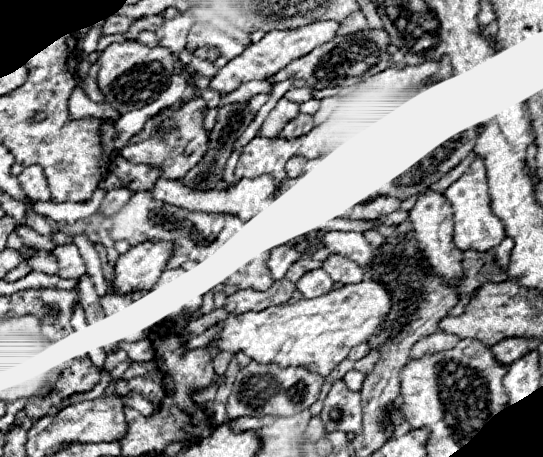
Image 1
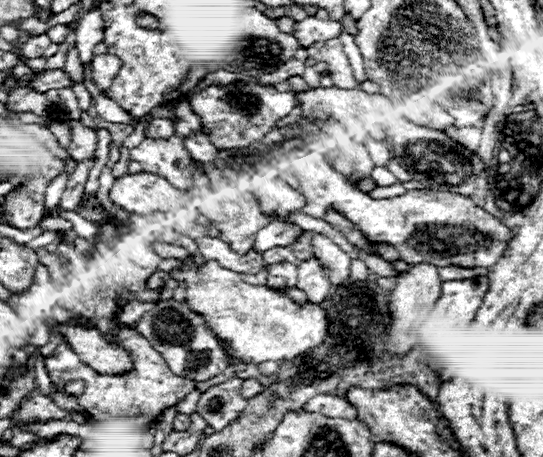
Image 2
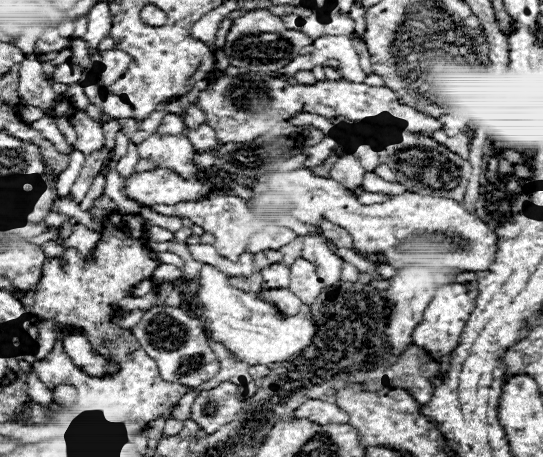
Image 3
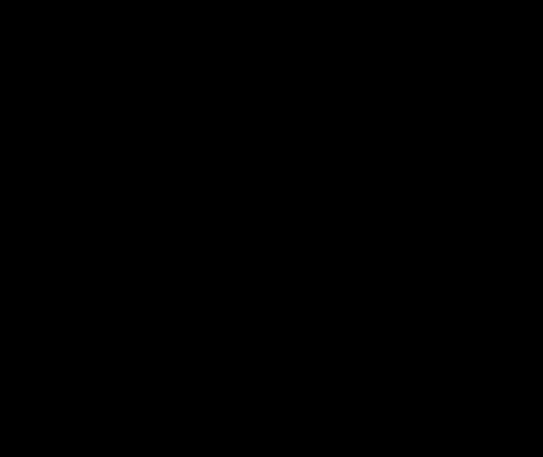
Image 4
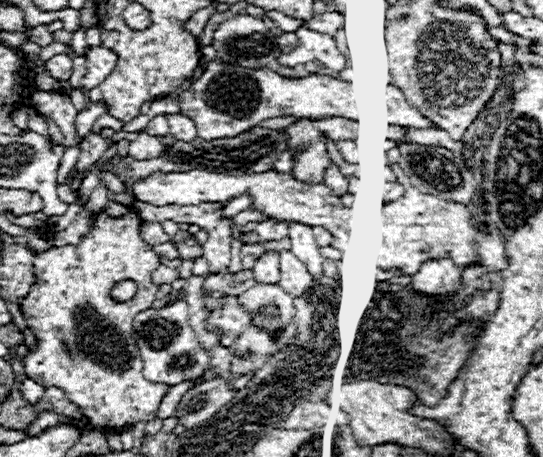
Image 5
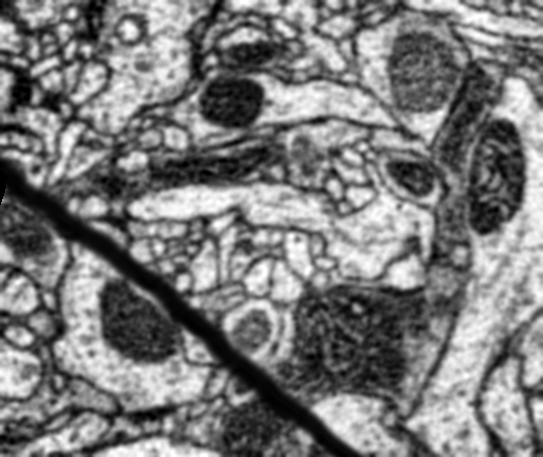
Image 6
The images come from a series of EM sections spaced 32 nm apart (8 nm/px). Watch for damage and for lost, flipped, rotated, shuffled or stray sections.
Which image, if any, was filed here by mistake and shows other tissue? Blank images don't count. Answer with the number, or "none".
none

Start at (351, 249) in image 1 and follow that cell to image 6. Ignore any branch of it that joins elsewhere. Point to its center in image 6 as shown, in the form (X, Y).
(297, 245)

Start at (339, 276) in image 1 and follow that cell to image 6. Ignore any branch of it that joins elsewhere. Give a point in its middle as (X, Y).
(287, 288)

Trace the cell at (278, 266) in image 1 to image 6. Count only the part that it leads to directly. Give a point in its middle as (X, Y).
(263, 238)

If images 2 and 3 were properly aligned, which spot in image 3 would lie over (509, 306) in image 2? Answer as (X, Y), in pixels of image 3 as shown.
(501, 311)

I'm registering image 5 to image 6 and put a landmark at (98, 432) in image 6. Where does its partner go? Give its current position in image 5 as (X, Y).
(71, 440)

